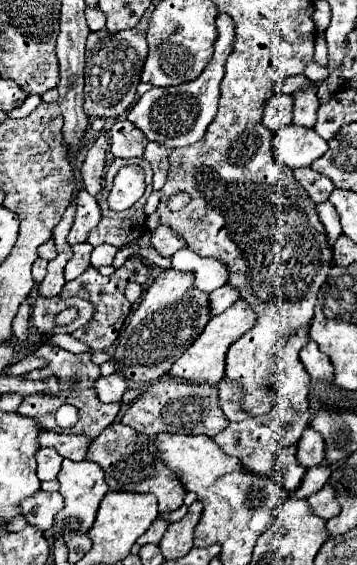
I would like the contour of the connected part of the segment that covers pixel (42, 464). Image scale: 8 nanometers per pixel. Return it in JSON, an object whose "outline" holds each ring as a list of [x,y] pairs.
{"outline":[[[40,448],[36,452],[36,462],[38,462],[38,478],[40,480],[54,480],[60,472],[62,456],[54,448]]]}

